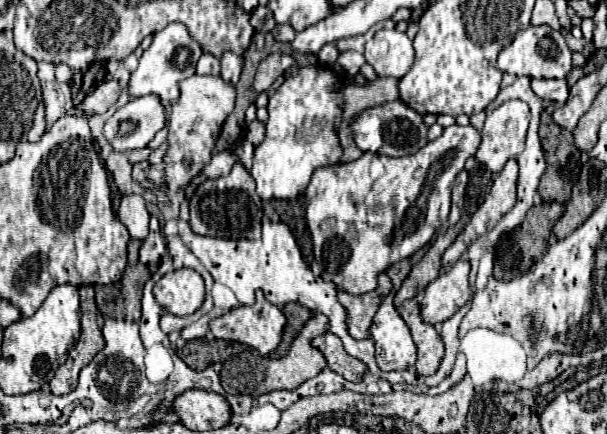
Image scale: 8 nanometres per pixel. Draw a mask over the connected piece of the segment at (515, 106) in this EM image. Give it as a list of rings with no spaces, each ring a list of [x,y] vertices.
[[[510,100],[504,102],[502,106],[498,106],[494,112],[488,114],[484,128],[482,128],[482,142],[478,146],[476,158],[480,164],[484,164],[490,172],[500,172],[504,168],[504,164],[510,158],[516,158],[526,142],[526,130],[528,130],[528,122],[530,122],[530,108],[526,102],[522,100]]]

